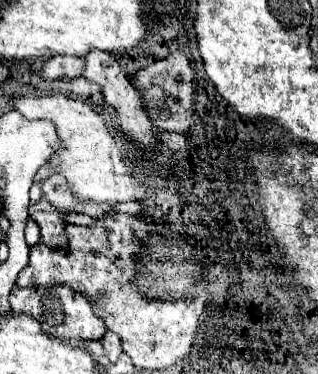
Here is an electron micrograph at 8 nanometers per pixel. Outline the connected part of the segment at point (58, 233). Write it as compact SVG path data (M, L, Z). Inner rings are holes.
M40 200L38 204L30 206L30 218L38 222L40 232L42 232L42 242L48 246L64 246L66 244L66 234L64 234L64 214L56 210L52 204L46 200Z

